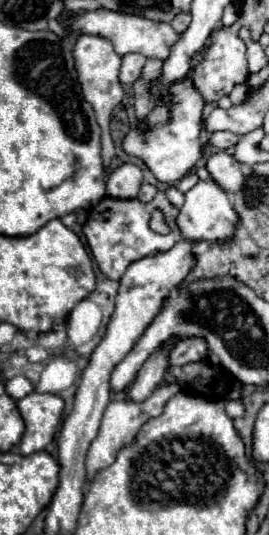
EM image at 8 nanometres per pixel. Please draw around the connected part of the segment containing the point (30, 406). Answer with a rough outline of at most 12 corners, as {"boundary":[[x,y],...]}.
{"boundary":[[31,392],[17,402],[25,420],[21,454],[45,450],[59,430],[63,400]]}

